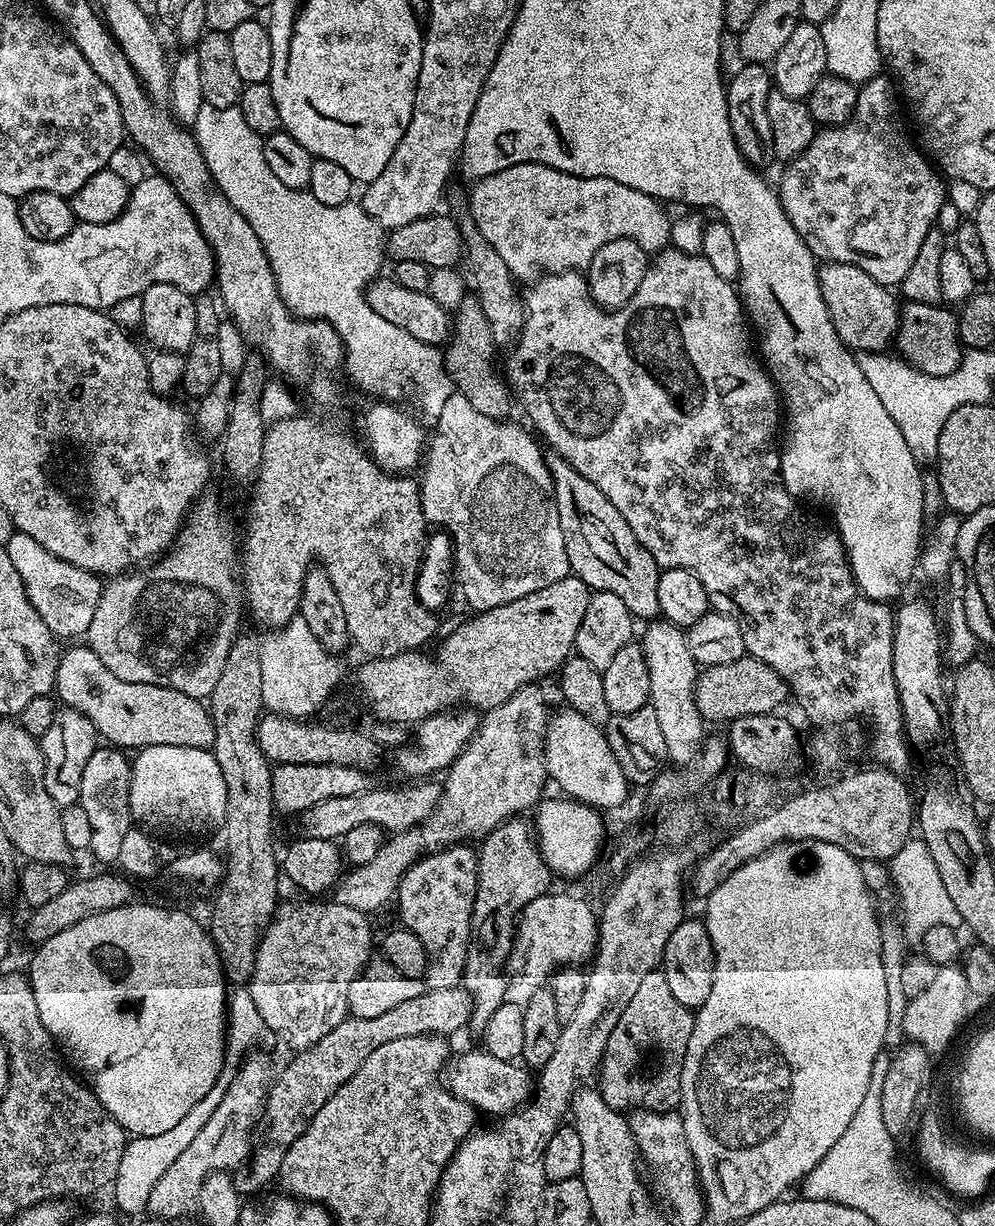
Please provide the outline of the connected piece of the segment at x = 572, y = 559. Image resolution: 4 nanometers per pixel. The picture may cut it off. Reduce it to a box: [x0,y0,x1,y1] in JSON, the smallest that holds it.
[548,458,662,622]

